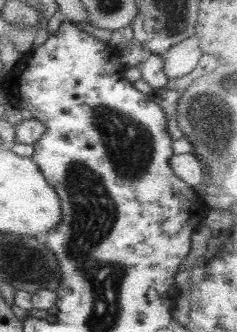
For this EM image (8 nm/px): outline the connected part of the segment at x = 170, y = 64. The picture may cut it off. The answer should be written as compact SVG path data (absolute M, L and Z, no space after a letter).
M193 35L161 51L164 61L164 72L168 79L183 77L197 67L202 56L199 37Z

